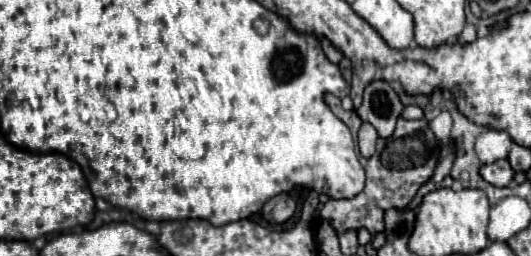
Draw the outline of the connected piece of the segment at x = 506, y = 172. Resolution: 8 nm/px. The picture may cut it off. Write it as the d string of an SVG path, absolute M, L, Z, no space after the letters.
M496 160L492 164L483 164L479 171L480 175L486 182L492 186L508 186L514 178L514 172L508 164L508 160Z

